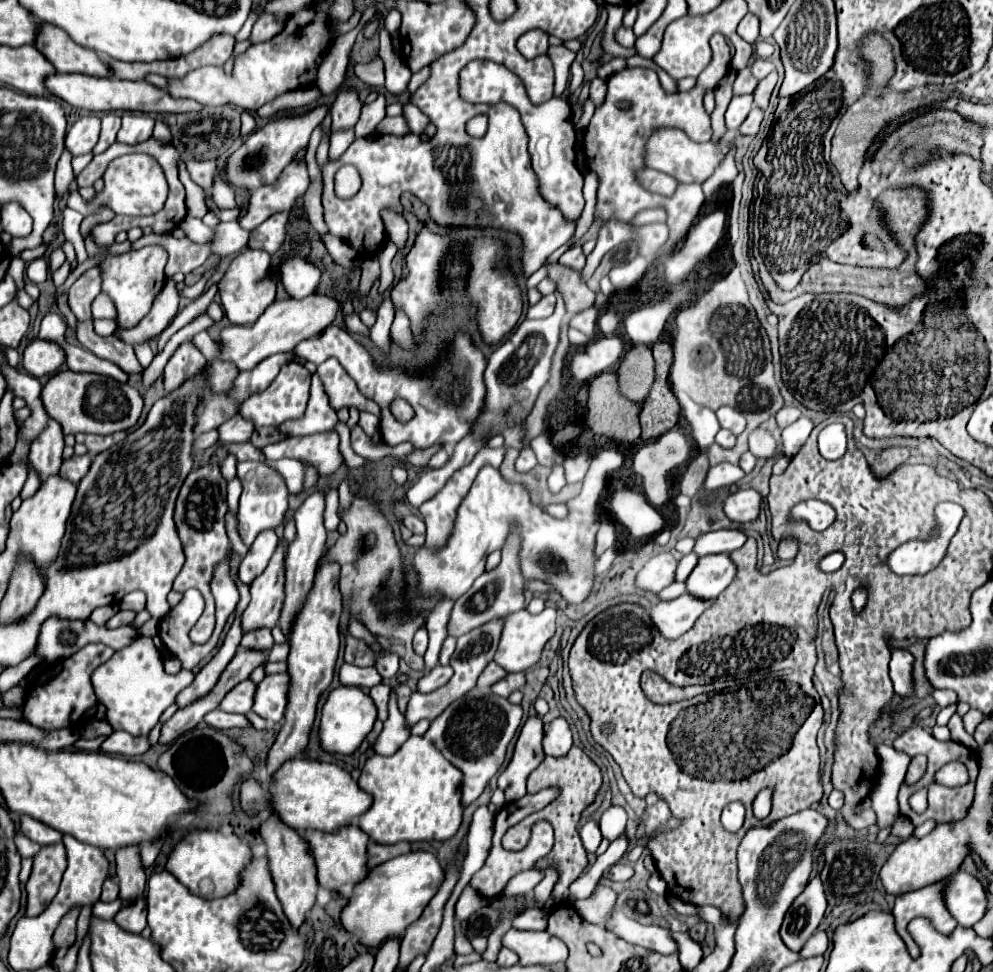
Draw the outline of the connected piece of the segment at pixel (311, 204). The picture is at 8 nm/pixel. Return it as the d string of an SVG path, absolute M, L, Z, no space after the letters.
M318 127L316 133L312 133L305 159L308 165L308 173L310 177L310 185L304 194L304 206L307 218L316 233L326 233L328 228L323 220L323 208L321 205L321 195L323 183L321 171L316 161L316 151L322 139L322 129Z

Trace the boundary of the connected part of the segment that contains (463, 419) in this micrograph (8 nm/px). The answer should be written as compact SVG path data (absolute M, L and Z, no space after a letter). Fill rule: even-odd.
M328 327L320 339L308 339L300 343L294 353L304 359L312 361L316 365L324 363L326 359L334 357L340 361L347 373L354 379L358 389L366 393L366 397L374 399L382 407L382 439L386 445L398 445L402 441L410 441L420 449L426 449L434 443L458 443L464 433L468 433L470 423L476 419L476 413L480 413L480 407L484 403L484 383L482 383L482 373L486 367L484 355L466 339L466 335L458 335L447 349L447 353L442 354L439 362L433 369L430 377L410 377L402 371L376 371L370 359L370 353L352 339L352 335L346 329L340 327ZM394 399L406 399L412 409L414 417L406 423L398 421L392 411L390 403Z

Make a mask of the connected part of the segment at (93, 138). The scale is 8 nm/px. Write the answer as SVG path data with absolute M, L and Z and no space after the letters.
M90 115L90 117L80 117L72 129L66 135L66 149L72 153L72 157L92 153L100 133L100 119Z

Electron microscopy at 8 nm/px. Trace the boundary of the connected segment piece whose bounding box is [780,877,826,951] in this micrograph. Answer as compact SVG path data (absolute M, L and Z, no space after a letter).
M810 879L806 889L796 897L792 907L788 909L780 935L788 949L800 951L806 939L816 931L826 911L826 895L820 879Z

